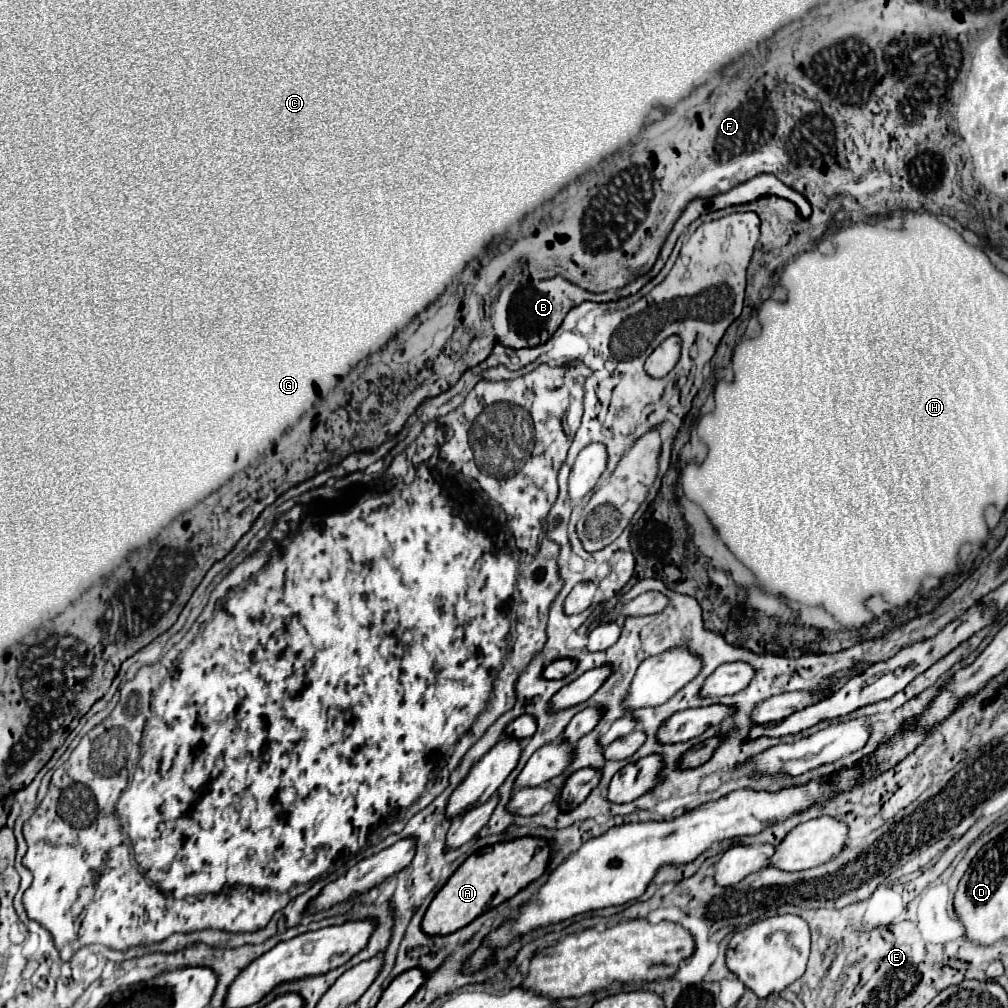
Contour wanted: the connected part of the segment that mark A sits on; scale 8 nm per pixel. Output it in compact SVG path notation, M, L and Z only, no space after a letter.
M530 836L516 838L512 842L500 842L492 848L486 848L482 854L472 854L430 902L422 918L422 932L428 936L446 936L468 926L482 912L496 908L516 892L526 888L530 882L540 878L546 870L548 858L550 852L546 848L546 840Z

